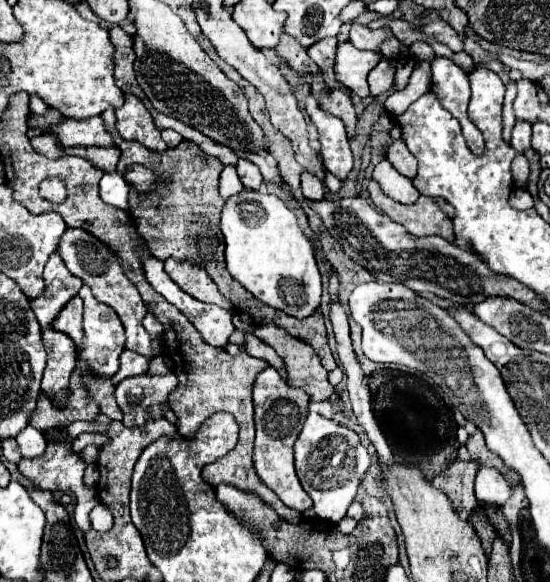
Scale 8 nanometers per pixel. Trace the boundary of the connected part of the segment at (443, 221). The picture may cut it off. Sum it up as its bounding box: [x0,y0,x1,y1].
[369,181,455,243]

